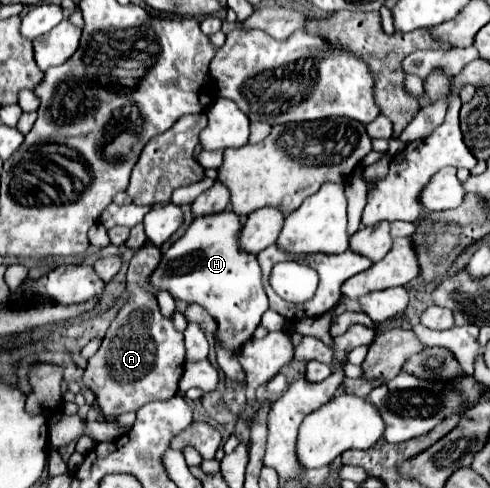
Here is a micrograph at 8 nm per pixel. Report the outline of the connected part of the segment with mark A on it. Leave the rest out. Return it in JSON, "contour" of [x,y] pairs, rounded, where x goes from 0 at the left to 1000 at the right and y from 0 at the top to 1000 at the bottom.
{"contour":[[[310,498],[294,502],[265,531],[257,559],[261,621],[253,621],[253,629],[237,641],[196,727],[180,736],[167,781],[196,805],[204,842],[216,855],[282,842],[298,826],[347,818],[363,801],[380,732],[376,691],[355,670],[355,662],[327,641],[318,605],[306,600],[306,568],[327,531],[331,518]]]}

